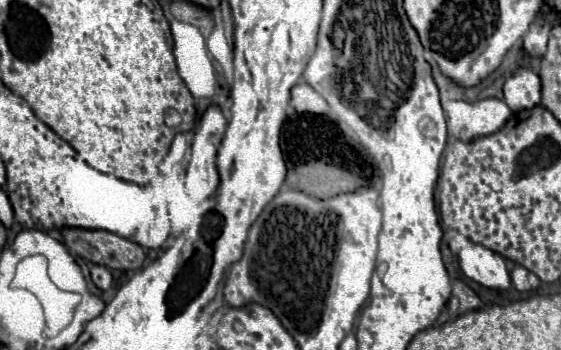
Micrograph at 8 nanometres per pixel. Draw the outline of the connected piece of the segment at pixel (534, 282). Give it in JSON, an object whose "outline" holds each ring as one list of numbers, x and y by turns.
{"outline":[[516,265,510,275,512,275,512,283,518,291,530,291,530,289,536,289,540,285,540,279,520,265]]}

